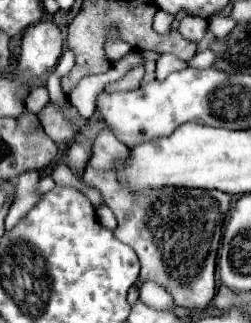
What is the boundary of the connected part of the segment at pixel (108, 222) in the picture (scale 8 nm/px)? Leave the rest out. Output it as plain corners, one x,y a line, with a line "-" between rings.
100,204
96,206
96,216
98,216
98,222
108,228
108,230
114,230
116,228
116,218
112,214
112,210
106,206
106,204

